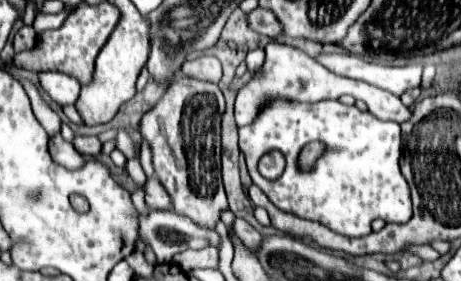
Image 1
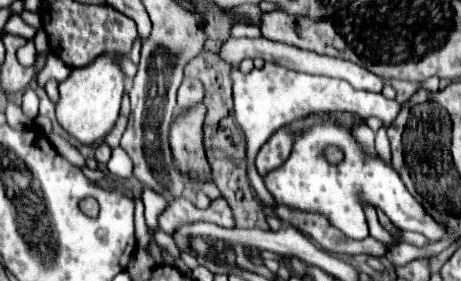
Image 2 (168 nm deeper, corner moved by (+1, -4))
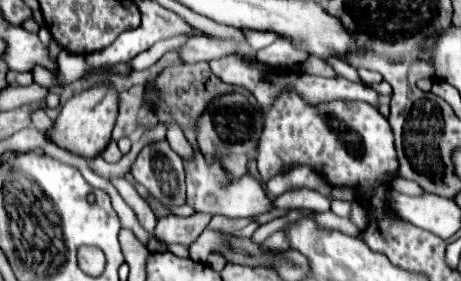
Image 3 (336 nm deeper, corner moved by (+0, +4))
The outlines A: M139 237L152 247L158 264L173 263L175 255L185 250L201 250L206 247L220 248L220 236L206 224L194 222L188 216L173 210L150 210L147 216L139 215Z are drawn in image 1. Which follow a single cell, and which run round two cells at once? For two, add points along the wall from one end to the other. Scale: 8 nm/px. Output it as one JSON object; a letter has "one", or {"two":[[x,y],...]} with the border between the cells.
{"A":"one"}

